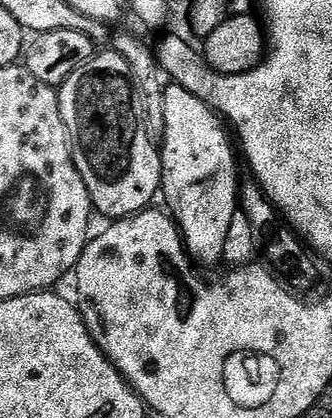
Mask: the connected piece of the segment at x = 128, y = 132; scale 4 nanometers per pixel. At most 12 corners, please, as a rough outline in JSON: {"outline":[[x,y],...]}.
{"outline":[[98,52],[57,98],[94,210],[136,217],[161,150],[123,55]]}

